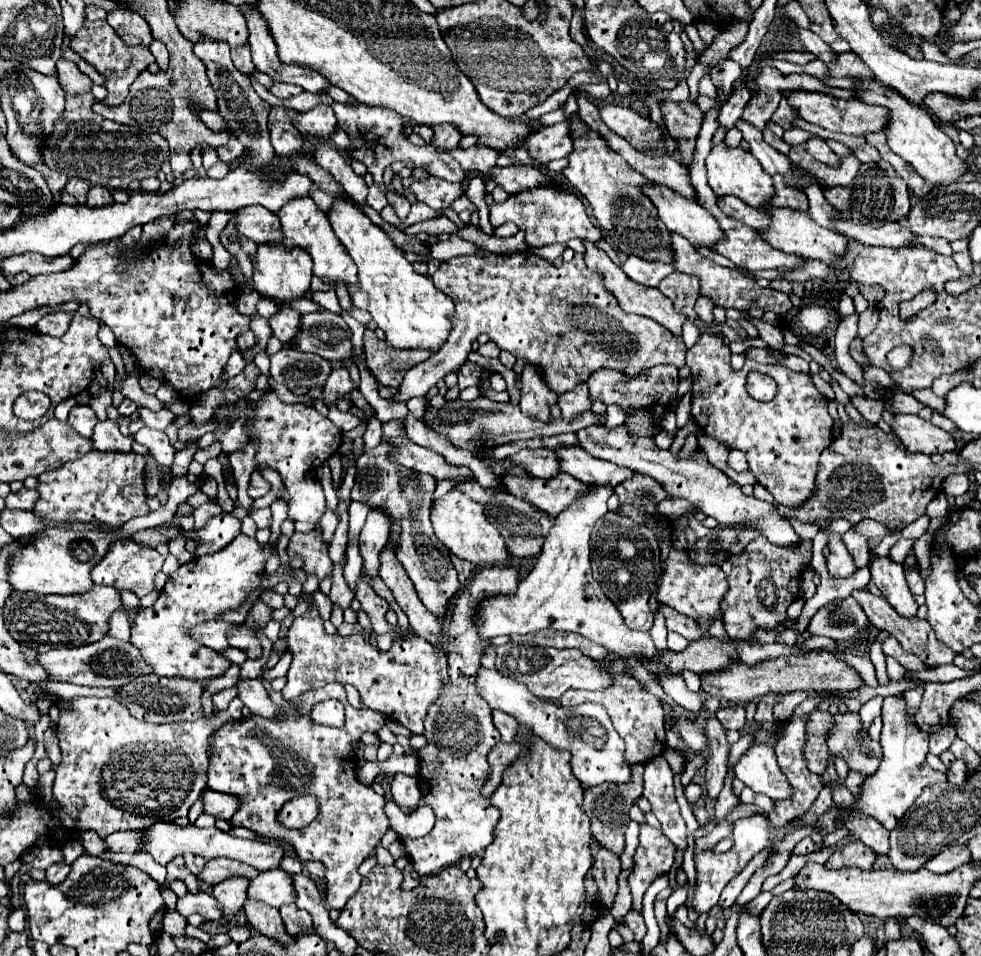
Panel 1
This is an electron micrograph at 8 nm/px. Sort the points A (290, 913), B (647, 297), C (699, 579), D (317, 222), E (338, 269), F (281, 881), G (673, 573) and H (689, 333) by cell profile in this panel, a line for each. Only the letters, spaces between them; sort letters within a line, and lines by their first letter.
A
B
C G
D E
F
H

